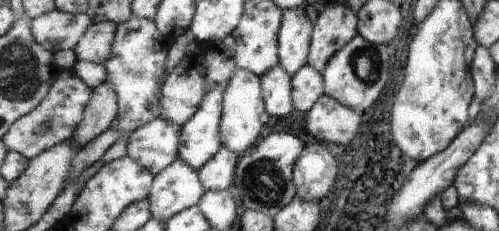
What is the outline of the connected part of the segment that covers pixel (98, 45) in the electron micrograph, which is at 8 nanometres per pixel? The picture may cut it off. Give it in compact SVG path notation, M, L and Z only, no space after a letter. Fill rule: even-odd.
M110 21L93 23L73 48L78 61L103 64L110 56L117 26Z

